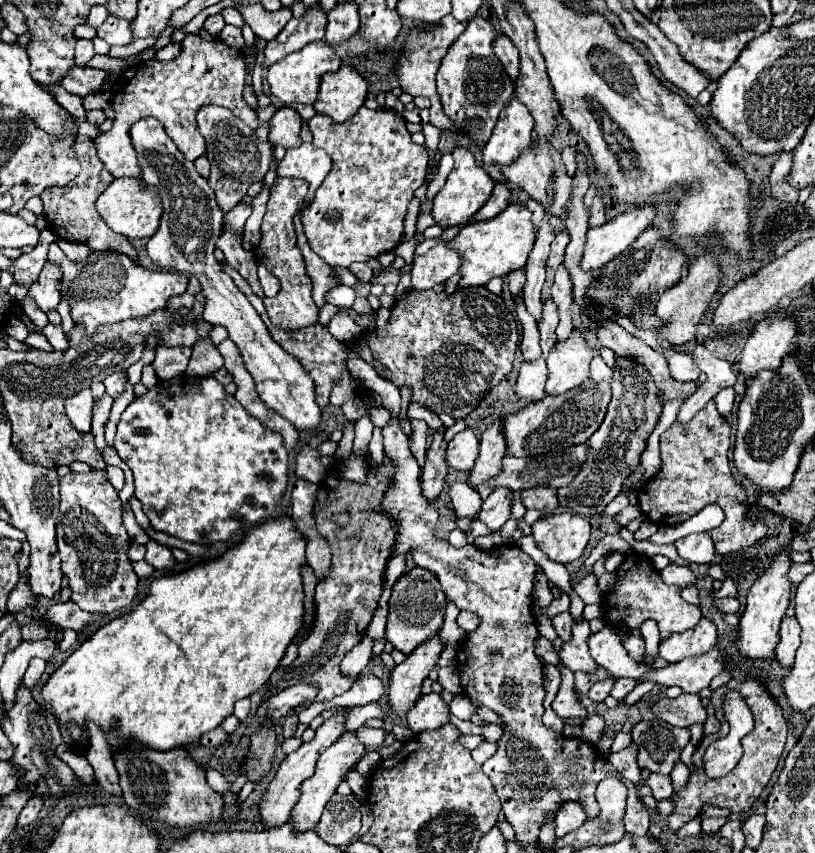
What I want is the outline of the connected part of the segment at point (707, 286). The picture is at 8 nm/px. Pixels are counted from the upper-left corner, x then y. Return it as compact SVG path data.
M707 252L707 254L699 256L687 268L687 272L683 274L683 278L673 288L669 288L669 292L663 292L659 296L655 314L657 314L657 318L663 318L665 322L661 326L657 326L655 332L659 332L661 340L667 340L673 348L685 346L687 342L693 340L693 336L695 336L695 324L703 318L705 310L709 308L709 302L711 302L711 298L713 298L713 294L717 292L717 286L719 286L719 278L721 278L719 264Z

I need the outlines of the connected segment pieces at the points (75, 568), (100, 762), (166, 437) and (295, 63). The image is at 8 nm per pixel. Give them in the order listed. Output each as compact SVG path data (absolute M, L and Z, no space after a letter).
M91 470L89 474L69 472L61 478L61 514L57 520L57 546L59 556L63 560L63 574L69 578L71 598L77 602L81 610L87 612L115 612L131 606L139 578L133 572L133 564L127 558L127 548L131 538L125 532L121 522L121 500L113 484L105 478L103 470Z
M89 722L89 752L87 752L87 760L95 770L95 780L97 784L111 792L113 796L123 796L121 788L119 788L119 774L109 750L109 744L105 740L105 734L99 730L99 726L95 726L93 722Z
M211 376L161 380L157 388L135 398L121 414L115 450L133 472L135 498L143 504L143 512L151 520L151 526L197 544L229 540L233 534L247 532L273 518L287 490L287 450L283 438L249 416Z
M315 40L313 44L305 44L305 48L281 58L277 64L271 64L267 70L267 82L269 82L271 92L283 104L287 104L287 102L313 104L317 98L321 76L327 72L339 70L339 66L341 66L341 58L337 56L337 52L325 40Z

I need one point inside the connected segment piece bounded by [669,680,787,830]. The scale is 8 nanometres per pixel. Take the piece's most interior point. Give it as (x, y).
(762, 748)

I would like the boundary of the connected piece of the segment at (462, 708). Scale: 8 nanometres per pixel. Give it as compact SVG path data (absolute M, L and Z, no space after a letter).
M459 694L451 704L449 704L449 710L453 716L457 716L459 720L471 720L471 716L477 712L475 706L471 704L469 698L465 698L463 694Z

